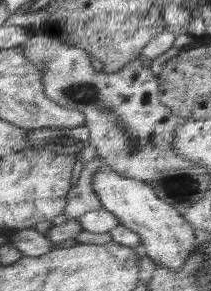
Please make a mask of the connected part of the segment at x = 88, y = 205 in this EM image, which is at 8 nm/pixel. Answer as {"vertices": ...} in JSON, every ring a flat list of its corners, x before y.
{"vertices":[[96,156,91,161,87,161,87,165,83,167,77,185,68,195,68,207,65,208,64,213,68,219,77,219,86,213,102,208,102,203,92,187,92,175,101,166,101,161,102,159]]}

